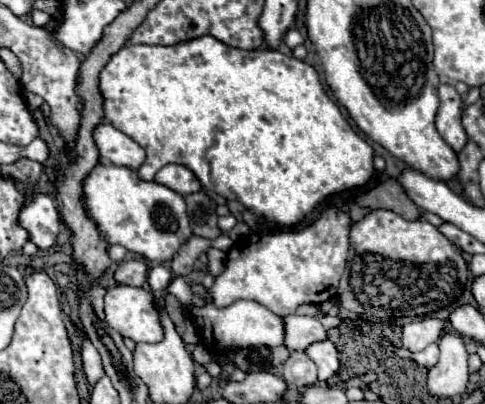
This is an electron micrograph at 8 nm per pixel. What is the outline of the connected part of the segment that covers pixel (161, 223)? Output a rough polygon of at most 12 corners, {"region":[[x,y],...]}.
{"region":[[127,167],[83,181],[111,245],[171,261],[193,235],[183,195]]}

